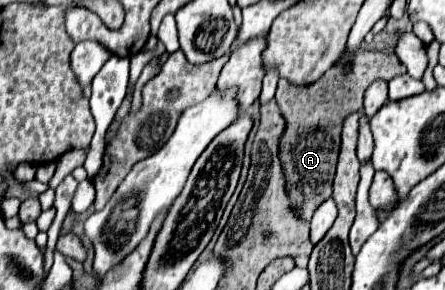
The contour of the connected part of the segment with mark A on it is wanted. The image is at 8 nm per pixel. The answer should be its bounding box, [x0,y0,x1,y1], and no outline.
[276,47,406,219]

